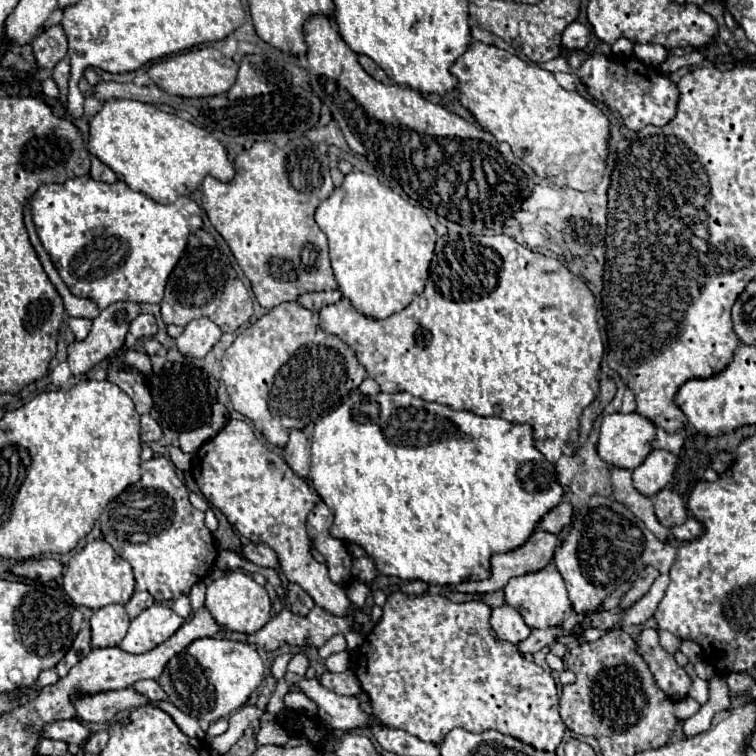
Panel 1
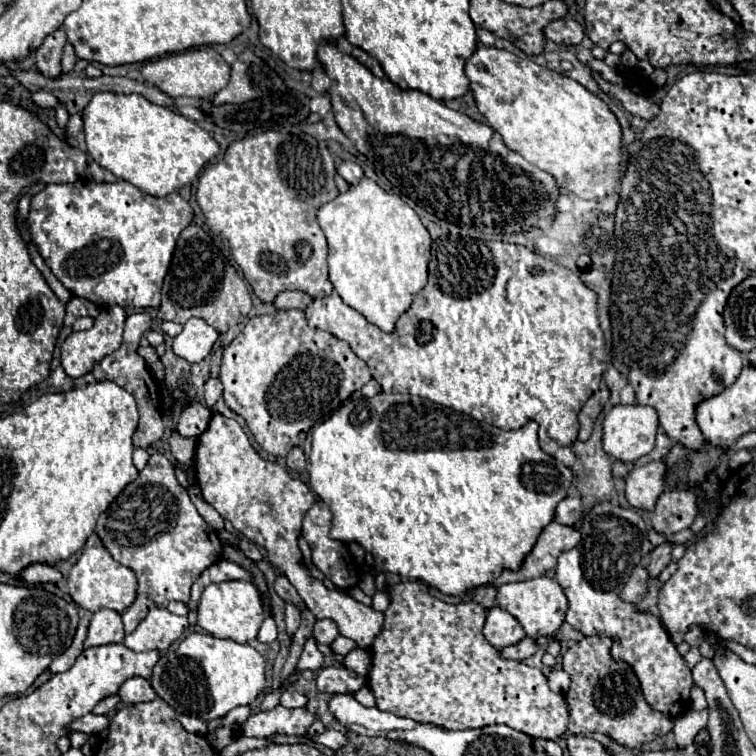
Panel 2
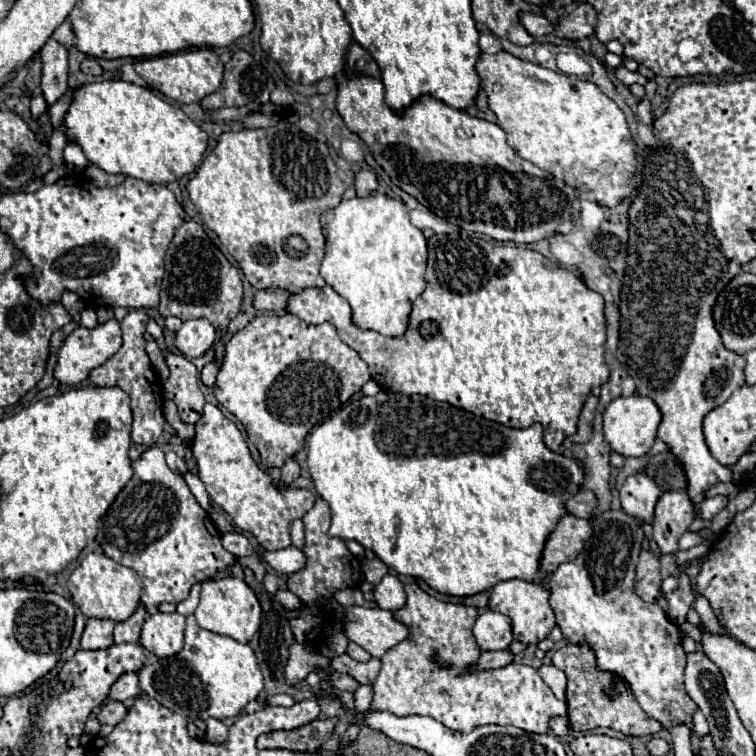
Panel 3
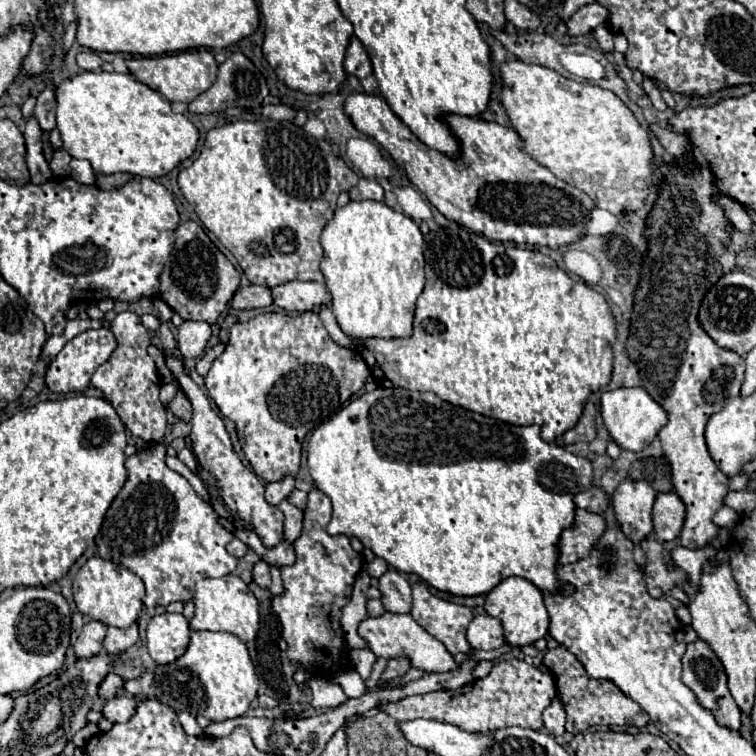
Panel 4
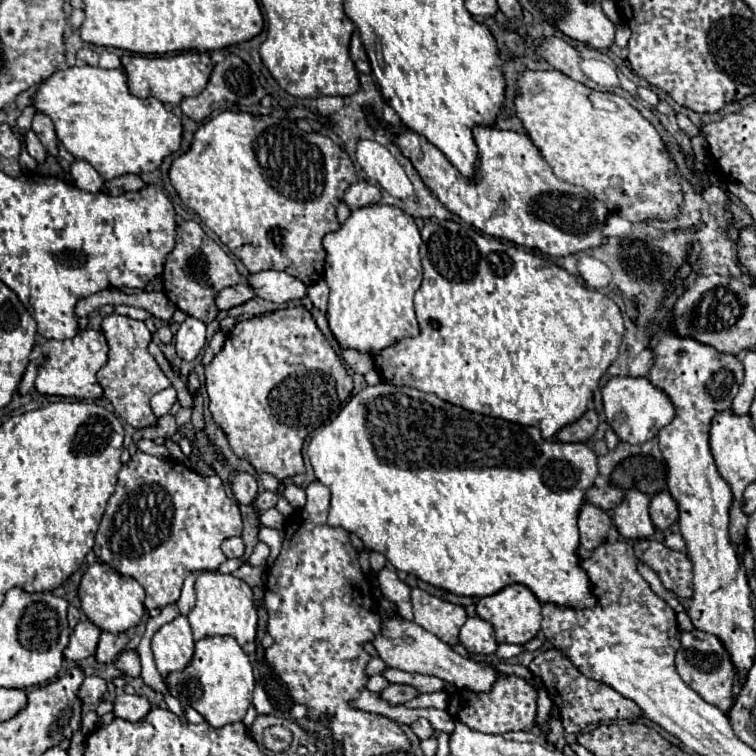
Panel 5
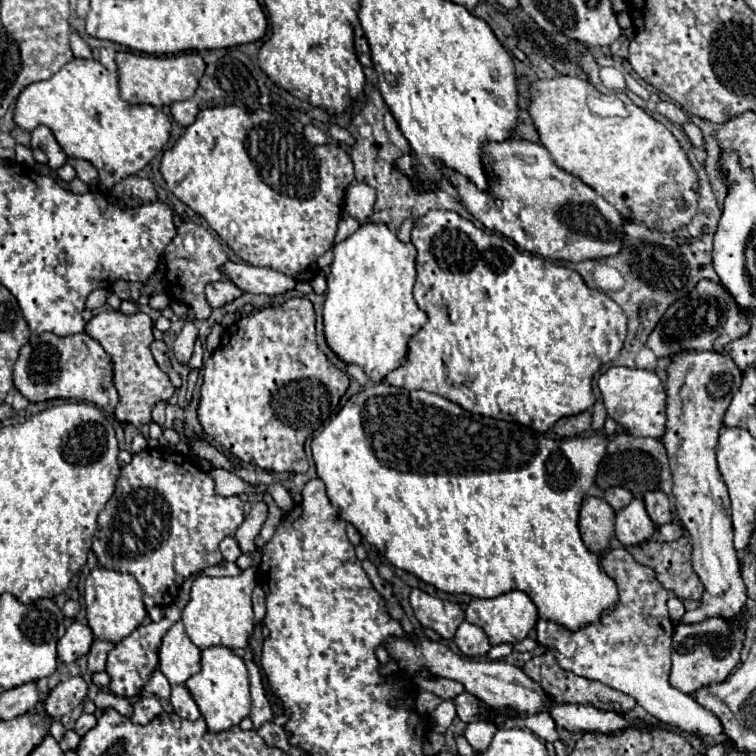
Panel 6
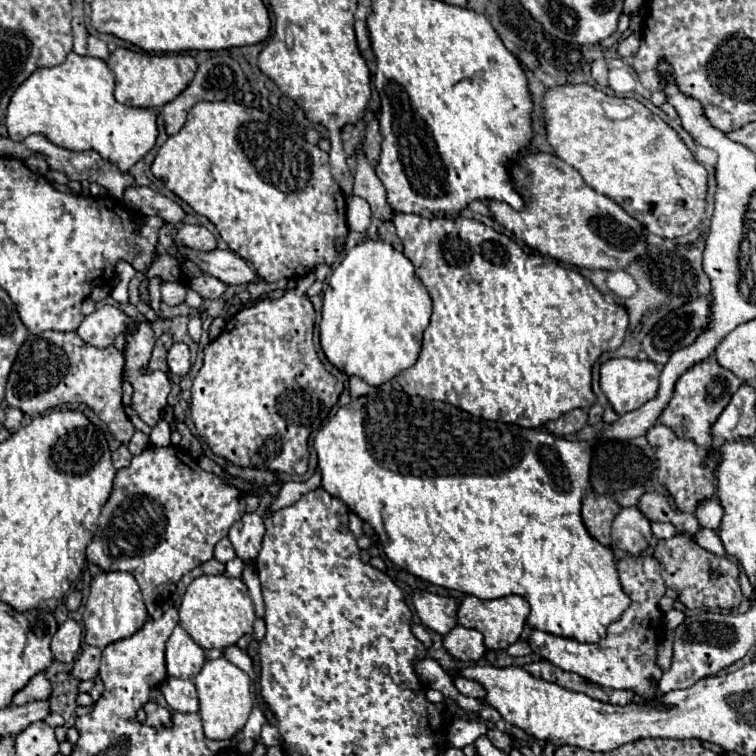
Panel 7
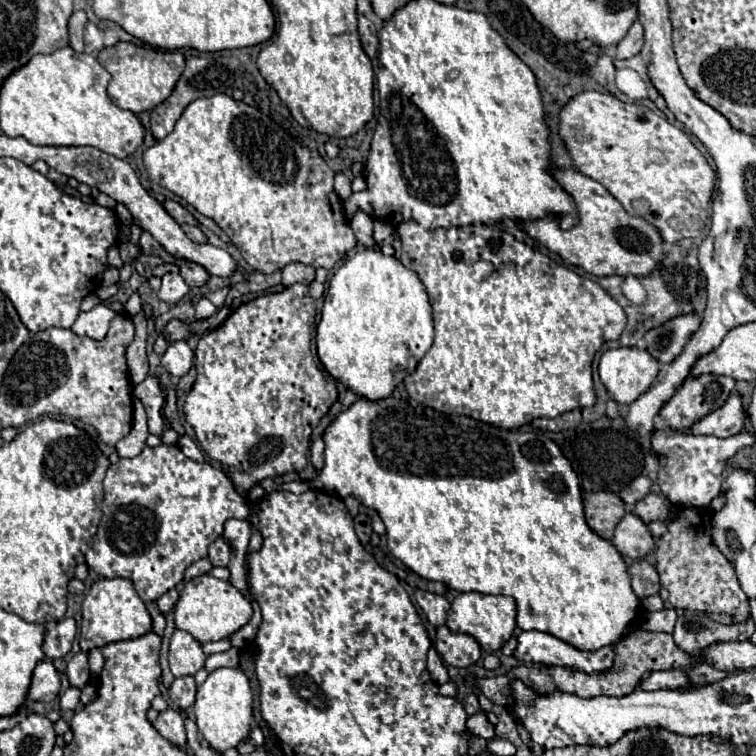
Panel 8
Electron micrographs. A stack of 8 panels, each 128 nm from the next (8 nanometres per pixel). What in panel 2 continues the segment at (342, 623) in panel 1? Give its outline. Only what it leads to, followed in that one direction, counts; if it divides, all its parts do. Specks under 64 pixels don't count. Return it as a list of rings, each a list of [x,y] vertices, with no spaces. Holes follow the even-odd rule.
[[[318,620],[314,624],[314,638],[320,644],[332,644],[338,638],[338,626],[332,620]]]

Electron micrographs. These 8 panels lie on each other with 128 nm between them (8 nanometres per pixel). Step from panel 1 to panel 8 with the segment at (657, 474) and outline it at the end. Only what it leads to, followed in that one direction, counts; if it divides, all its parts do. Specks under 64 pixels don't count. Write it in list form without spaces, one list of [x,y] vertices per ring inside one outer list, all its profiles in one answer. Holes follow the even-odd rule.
[[[626,514],[614,530],[612,544],[622,556],[632,560],[642,560],[648,552],[652,552],[654,538],[648,532],[646,524],[636,514]]]

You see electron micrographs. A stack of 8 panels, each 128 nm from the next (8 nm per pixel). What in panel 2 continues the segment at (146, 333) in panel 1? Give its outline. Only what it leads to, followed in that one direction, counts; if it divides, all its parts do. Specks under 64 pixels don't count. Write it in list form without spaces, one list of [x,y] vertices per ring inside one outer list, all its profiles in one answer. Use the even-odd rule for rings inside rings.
[[[138,312],[138,314],[132,314],[126,318],[126,326],[124,326],[124,342],[122,346],[112,352],[110,356],[106,356],[100,364],[94,366],[92,374],[98,382],[104,382],[104,380],[112,380],[116,382],[118,386],[122,386],[126,392],[130,392],[138,404],[138,412],[140,412],[140,422],[138,422],[138,428],[132,436],[132,442],[134,446],[138,448],[148,448],[150,444],[154,444],[156,440],[162,438],[164,434],[164,424],[162,424],[162,414],[160,414],[160,396],[158,396],[158,386],[156,386],[156,380],[152,378],[152,374],[146,370],[146,362],[142,356],[138,356],[138,344],[140,344],[140,338],[146,330],[150,330],[150,324],[152,324],[152,318],[148,312]]]

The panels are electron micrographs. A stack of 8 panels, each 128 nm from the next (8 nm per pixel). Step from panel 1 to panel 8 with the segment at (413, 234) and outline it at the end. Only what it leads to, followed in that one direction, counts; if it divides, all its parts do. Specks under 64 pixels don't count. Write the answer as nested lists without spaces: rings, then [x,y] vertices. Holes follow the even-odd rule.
[[[364,248],[346,260],[326,290],[322,318],[316,328],[318,358],[326,372],[356,396],[376,402],[392,396],[434,340],[432,308],[422,282],[394,256]]]

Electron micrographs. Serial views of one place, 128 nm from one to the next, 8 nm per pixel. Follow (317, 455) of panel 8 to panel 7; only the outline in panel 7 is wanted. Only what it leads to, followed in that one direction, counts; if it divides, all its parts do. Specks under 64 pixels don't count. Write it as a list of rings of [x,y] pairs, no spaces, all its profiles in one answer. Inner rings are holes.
[[[316,468],[314,474],[312,474],[312,478],[306,480],[306,482],[286,482],[286,484],[280,488],[274,504],[268,506],[268,510],[280,510],[280,508],[284,508],[284,506],[290,506],[290,504],[294,504],[300,496],[304,496],[306,492],[310,492],[310,490],[314,490],[314,488],[318,488],[318,486],[320,486],[320,468]]]

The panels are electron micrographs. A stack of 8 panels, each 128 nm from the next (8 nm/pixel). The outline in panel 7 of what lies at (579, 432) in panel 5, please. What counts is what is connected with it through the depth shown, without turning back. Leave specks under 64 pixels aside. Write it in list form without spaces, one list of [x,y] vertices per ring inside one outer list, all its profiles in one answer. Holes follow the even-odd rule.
[[[576,408],[572,412],[566,412],[564,416],[560,416],[558,420],[550,420],[544,424],[544,428],[550,432],[550,434],[556,434],[556,436],[566,436],[566,434],[574,434],[578,432],[580,428],[586,426],[586,412]]]

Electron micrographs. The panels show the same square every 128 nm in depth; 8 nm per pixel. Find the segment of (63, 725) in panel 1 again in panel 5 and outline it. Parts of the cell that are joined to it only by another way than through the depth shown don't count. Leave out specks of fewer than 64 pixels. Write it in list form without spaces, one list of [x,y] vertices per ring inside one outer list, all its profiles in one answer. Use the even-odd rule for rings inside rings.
[[[122,694],[114,700],[114,716],[124,718],[128,722],[138,722],[150,712],[152,704],[144,696],[136,694]]]

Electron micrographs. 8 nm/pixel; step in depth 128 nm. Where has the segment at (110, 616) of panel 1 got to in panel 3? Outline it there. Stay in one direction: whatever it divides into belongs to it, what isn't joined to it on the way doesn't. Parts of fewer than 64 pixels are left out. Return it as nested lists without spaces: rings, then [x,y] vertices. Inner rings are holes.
[[[90,618],[86,622],[82,640],[80,640],[80,648],[82,650],[102,650],[112,646],[112,630],[114,630],[114,622],[112,620],[98,620],[98,618]]]

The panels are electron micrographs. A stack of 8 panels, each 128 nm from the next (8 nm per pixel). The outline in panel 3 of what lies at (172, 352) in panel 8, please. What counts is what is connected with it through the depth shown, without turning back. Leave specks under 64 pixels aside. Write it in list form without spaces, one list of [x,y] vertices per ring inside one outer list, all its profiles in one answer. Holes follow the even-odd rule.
[[[204,318],[188,320],[176,332],[176,348],[188,360],[192,360],[192,358],[202,356],[212,346],[214,338],[216,338],[216,332],[208,320],[204,320]]]

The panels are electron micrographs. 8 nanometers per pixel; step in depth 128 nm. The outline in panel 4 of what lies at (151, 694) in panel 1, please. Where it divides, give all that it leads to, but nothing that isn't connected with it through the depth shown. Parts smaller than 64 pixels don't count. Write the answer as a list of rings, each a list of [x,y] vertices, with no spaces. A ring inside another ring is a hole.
[[[108,674],[108,676],[102,680],[102,684],[98,686],[98,698],[108,700],[108,698],[116,696],[116,690],[120,690],[122,686],[124,686],[124,680],[122,680],[120,676]]]

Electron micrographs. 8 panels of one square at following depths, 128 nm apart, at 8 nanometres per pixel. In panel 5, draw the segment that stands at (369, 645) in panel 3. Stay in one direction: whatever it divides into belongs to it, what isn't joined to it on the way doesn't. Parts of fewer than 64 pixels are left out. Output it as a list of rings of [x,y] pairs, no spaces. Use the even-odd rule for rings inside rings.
[[[388,618],[384,620],[384,630],[374,638],[374,648],[378,650],[380,658],[390,666],[410,674],[428,674],[442,678],[456,688],[466,688],[472,692],[490,692],[498,680],[498,670],[488,662],[476,662],[472,658],[464,658],[454,652],[446,642],[436,638],[434,634],[426,632],[416,622],[408,622],[402,618]],[[404,642],[404,644],[398,644]]]

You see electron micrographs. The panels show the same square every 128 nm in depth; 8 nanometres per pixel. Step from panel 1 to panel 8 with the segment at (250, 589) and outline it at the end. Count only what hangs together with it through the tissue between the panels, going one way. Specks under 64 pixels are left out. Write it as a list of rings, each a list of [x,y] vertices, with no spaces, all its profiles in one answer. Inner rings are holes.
[[[202,574],[184,584],[182,594],[174,606],[176,628],[190,632],[198,642],[212,642],[232,636],[252,616],[250,600],[244,598],[230,582]]]

